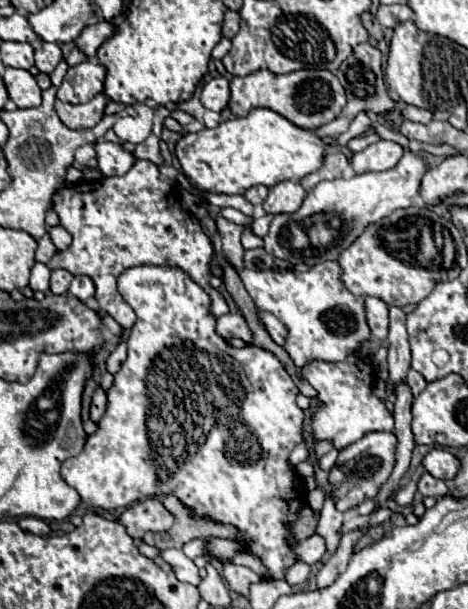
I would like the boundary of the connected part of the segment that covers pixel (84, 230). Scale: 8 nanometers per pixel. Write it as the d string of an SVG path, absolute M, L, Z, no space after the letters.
M137 160L125 176L111 176L103 180L81 180L69 184L53 194L53 210L61 218L61 226L73 236L73 244L57 252L49 266L65 268L73 276L91 276L97 286L97 302L103 312L115 318L125 330L135 324L135 312L117 292L117 276L129 266L139 264L167 264L185 270L211 296L211 312L223 316L229 306L223 294L209 284L213 244L179 204L175 194L175 180L165 178L159 166L149 160Z

